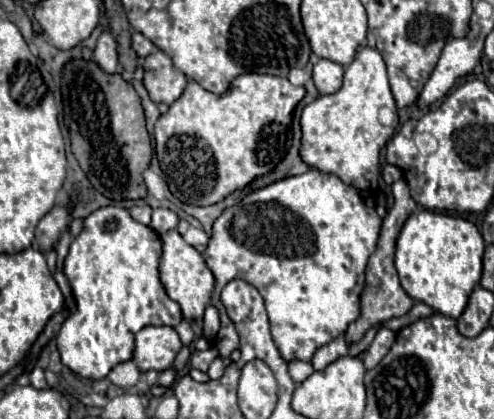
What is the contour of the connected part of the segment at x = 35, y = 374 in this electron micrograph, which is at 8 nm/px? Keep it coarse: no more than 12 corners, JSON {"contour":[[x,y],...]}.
{"contour":[[42,367],[30,371],[30,385],[46,389]]}

